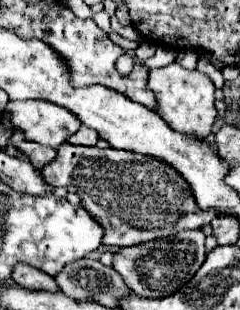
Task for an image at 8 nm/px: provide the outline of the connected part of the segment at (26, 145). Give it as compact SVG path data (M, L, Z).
M24 141L20 145L20 151L24 151L30 159L30 163L36 167L36 169L42 169L42 165L50 163L54 157L56 157L56 149L52 147L42 147L40 143L30 143L30 141Z

